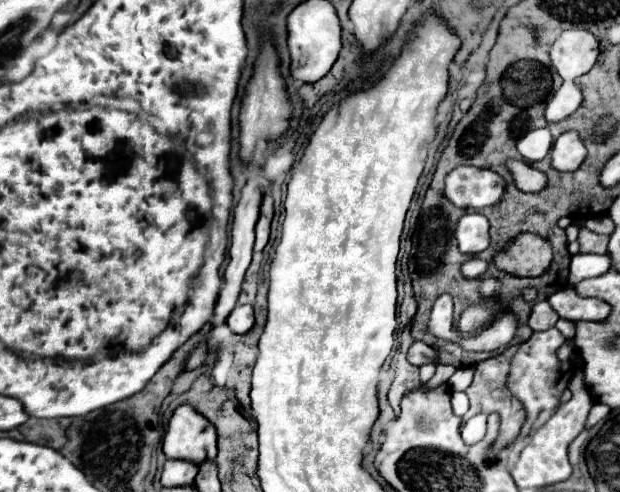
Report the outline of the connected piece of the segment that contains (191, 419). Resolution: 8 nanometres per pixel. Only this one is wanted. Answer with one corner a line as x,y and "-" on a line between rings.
178,406
164,436
164,454
176,460
204,462
216,458
216,428
192,406

